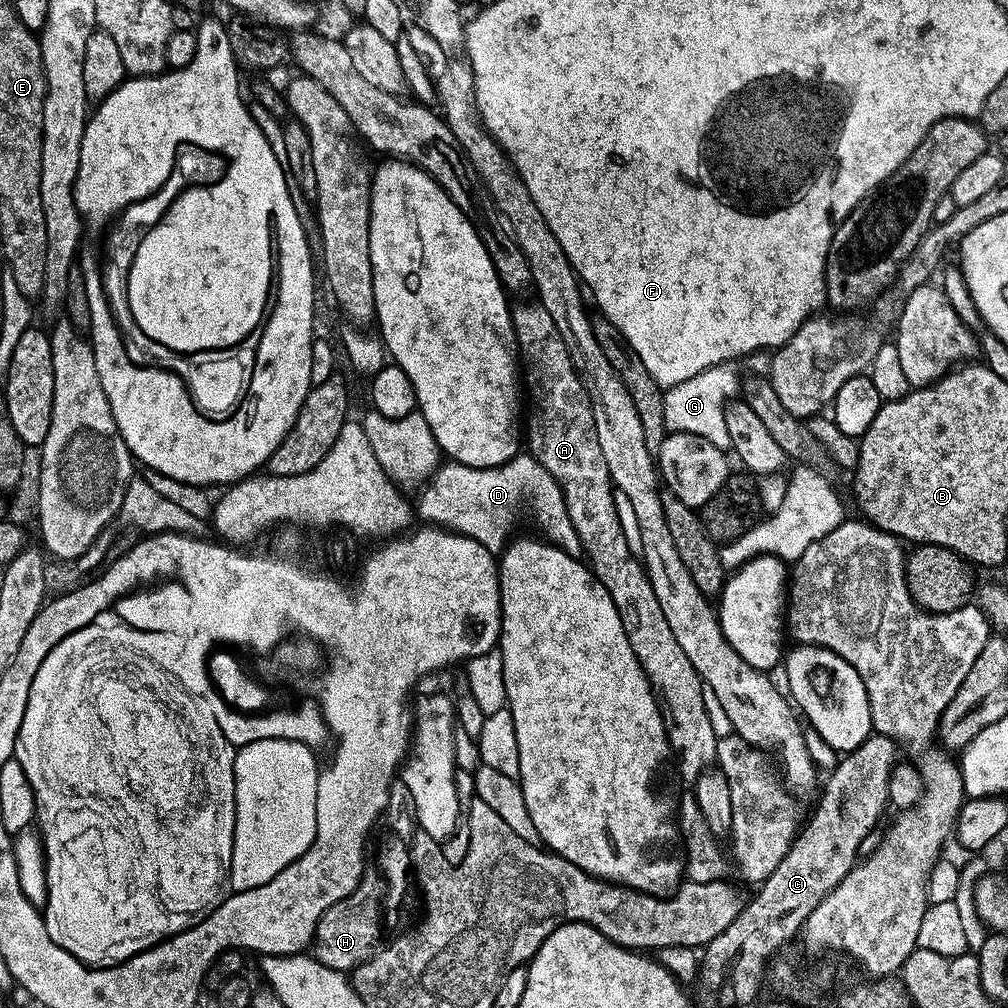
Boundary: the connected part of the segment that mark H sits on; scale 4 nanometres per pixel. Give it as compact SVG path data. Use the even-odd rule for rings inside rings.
M365 875L363 882L342 902L330 906L316 927L314 958L335 972L351 974L381 951L386 911L386 885L379 875Z

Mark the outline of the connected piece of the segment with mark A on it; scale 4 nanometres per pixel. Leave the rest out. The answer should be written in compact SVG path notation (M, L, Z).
M539 302L517 303L512 310L512 325L516 331L518 356L522 361L522 376L523 379L524 376L528 379L526 400L527 403L528 400L532 403L532 413L528 416L528 444L532 447L529 448L531 455L535 456L536 461L555 478L564 491L570 522L574 522L574 530L578 530L584 544L587 563L596 573L597 580L602 582L602 586L606 586L610 598L614 598L614 606L618 606L618 614L622 614L622 622L626 626L626 638L630 638L630 646L634 646L634 654L638 654L638 662L642 662L642 670L646 670L648 681L652 683L652 689L656 691L666 713L664 725L668 727L668 745L672 747L678 761L678 772L679 768L681 772L679 775L684 775L689 782L695 782L716 764L716 751L721 742L706 710L705 683L698 670L690 666L690 658L686 658L682 646L678 646L678 638L674 638L674 630L670 630L670 622L666 622L666 614L662 614L658 594L654 594L654 586L647 571L637 553L630 550L624 527L620 525L618 496L614 491L612 475L606 466L606 458L602 455L602 446L598 446L598 430L594 426L592 403L584 383L576 373L570 350L562 334L558 334L558 326L554 326L554 318L546 314Z

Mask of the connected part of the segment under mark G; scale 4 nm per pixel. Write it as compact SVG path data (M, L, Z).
M731 363L719 364L717 368L706 370L680 386L667 389L664 401L669 433L694 434L705 438L706 442L714 442L714 446L731 449L730 433L726 428L726 410L729 401L735 401L742 392L742 376L732 368L735 367Z

